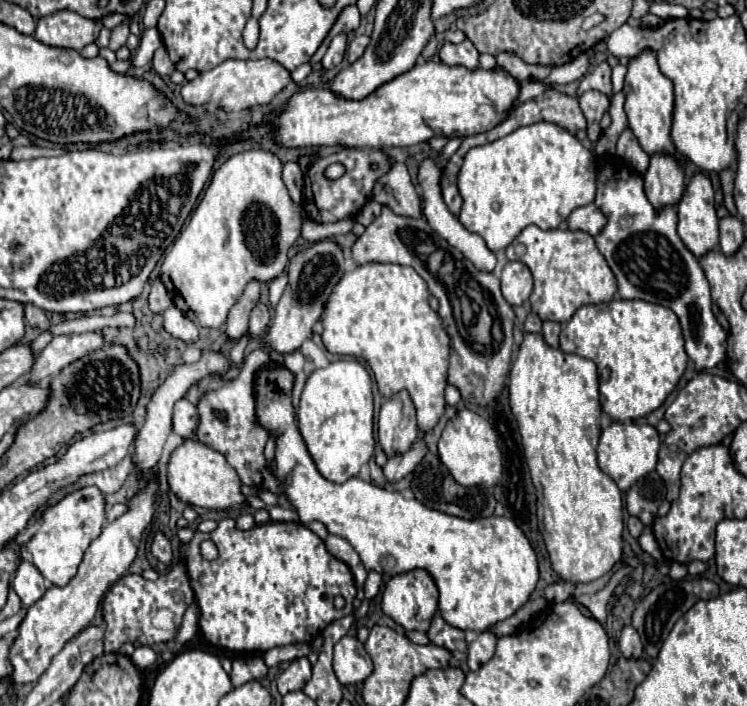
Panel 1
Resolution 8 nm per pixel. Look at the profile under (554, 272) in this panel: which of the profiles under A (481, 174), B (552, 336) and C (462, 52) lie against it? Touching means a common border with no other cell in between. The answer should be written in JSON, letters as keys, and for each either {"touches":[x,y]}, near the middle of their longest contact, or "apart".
{"A":{"touches":[531,225]},"B":{"touches":[552,320]},"C":"apart"}

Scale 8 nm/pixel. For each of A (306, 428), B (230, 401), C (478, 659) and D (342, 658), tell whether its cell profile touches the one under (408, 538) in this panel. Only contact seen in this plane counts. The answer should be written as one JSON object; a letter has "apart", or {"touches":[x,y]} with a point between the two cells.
{"A":{"touches":[312,458]},"B":{"touches":[254,405]},"C":{"touches":[482,631]},"D":"apart"}

